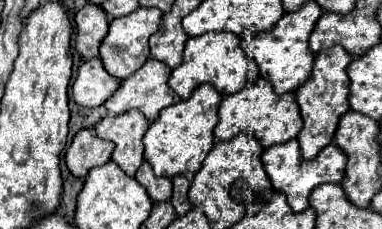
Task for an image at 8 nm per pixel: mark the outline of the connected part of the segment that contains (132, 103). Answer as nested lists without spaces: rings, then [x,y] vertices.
[[[148,59],[134,75],[130,75],[128,79],[122,81],[122,85],[116,89],[116,93],[112,97],[106,99],[104,107],[108,109],[108,115],[116,117],[116,115],[122,115],[122,113],[126,113],[130,109],[138,109],[148,119],[148,123],[152,123],[164,107],[170,107],[170,105],[180,101],[180,97],[176,93],[172,93],[170,87],[168,87],[170,73],[172,73],[172,69],[166,67],[162,61]]]

